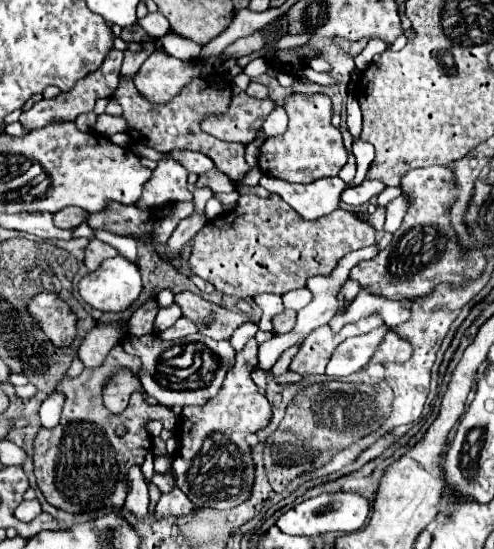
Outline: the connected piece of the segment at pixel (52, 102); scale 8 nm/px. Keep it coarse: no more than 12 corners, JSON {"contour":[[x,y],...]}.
{"contour":[[113,48],[101,68],[69,92],[43,90],[43,100],[21,114],[35,130],[53,120],[91,112],[97,98],[119,86],[123,52]]}

